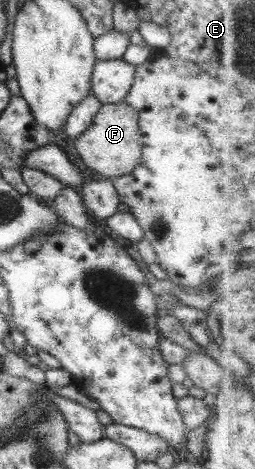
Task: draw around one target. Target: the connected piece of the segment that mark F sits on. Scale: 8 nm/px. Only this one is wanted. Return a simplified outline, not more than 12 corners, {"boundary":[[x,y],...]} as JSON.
{"boundary":[[101,105],[72,141],[82,163],[108,179],[141,153],[138,113]]}

